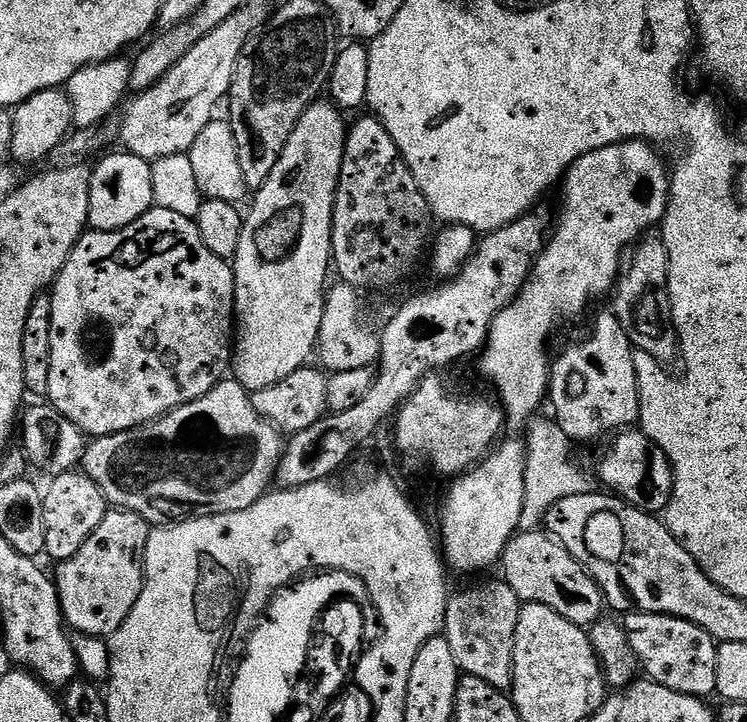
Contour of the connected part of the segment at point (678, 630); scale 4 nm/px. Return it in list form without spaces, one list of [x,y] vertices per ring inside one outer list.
[[[649,612],[627,613],[623,617],[622,627],[628,634],[632,655],[647,679],[687,696],[708,698],[716,692],[718,644],[710,634],[706,634],[706,630],[682,618]]]

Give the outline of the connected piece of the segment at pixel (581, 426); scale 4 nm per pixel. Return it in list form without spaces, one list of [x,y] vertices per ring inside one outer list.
[[[604,310],[596,316],[596,321],[592,324],[592,333],[589,334],[585,340],[580,340],[577,344],[572,344],[560,357],[553,359],[550,364],[550,375],[548,378],[548,396],[550,397],[550,404],[552,400],[552,408],[554,419],[558,426],[562,426],[562,430],[566,430],[568,437],[573,442],[580,442],[580,440],[596,440],[599,436],[604,436],[607,432],[611,434],[619,433],[621,430],[628,430],[633,427],[640,419],[640,399],[638,398],[638,374],[634,374],[634,349],[630,338],[626,334],[626,330],[622,330],[622,326],[616,321],[616,316],[610,310]]]

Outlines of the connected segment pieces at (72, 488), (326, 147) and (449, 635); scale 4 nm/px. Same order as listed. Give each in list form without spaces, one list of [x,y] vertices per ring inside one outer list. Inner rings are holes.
[[[83,470],[63,472],[61,476],[51,477],[48,492],[43,493],[44,521],[46,522],[46,542],[44,552],[52,555],[56,562],[69,560],[98,530],[102,518],[109,512],[110,505],[105,498],[103,490],[90,479]]]
[[[317,102],[308,107],[294,126],[278,158],[278,166],[274,166],[270,178],[255,189],[256,201],[244,216],[238,254],[231,261],[236,275],[236,314],[230,372],[249,394],[266,390],[266,386],[274,386],[282,382],[282,378],[290,378],[290,374],[305,367],[317,351],[328,272],[330,276],[332,268],[332,211],[344,157],[346,120],[344,124],[343,119],[340,109],[331,102]]]
[[[500,578],[468,588],[457,596],[449,595],[442,635],[450,642],[456,666],[463,675],[482,678],[482,682],[490,682],[495,688],[511,689],[514,630],[521,607],[518,594]]]

